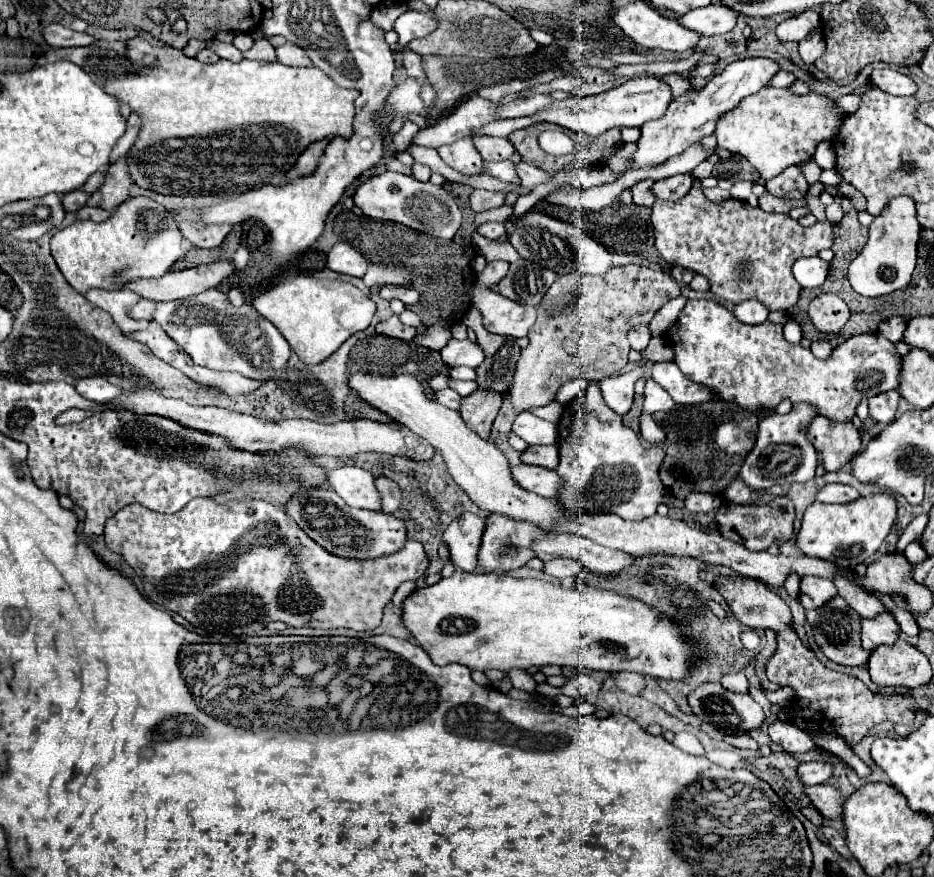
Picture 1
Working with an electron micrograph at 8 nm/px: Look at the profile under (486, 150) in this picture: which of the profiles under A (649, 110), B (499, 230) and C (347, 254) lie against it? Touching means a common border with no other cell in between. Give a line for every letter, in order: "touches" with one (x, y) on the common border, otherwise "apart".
A: touches (490, 135)
B: apart
C: apart

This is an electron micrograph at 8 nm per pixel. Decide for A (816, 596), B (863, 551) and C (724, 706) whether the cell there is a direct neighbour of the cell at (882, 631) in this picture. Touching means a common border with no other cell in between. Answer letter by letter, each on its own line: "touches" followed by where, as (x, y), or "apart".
A: apart
B: apart
C: apart

